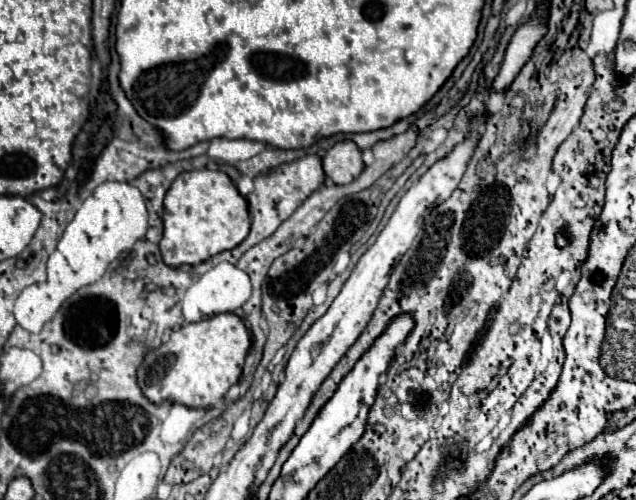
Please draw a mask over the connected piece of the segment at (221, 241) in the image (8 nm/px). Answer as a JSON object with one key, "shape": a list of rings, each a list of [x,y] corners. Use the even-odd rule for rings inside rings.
{"shape":[[[190,170],[182,172],[166,192],[164,198],[163,236],[160,252],[168,266],[200,264],[222,250],[236,248],[250,232],[248,202],[240,196],[222,170]]]}

